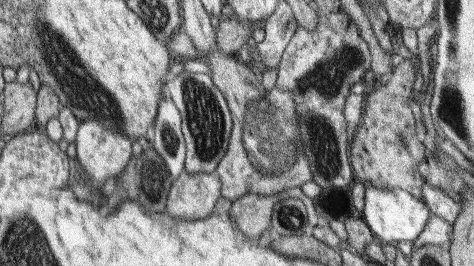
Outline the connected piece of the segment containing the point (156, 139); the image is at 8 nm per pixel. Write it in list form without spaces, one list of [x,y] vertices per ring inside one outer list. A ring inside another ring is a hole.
[[[167,94],[159,103],[153,125],[153,148],[165,161],[171,178],[184,171],[186,142],[181,128],[182,118],[173,99]]]

